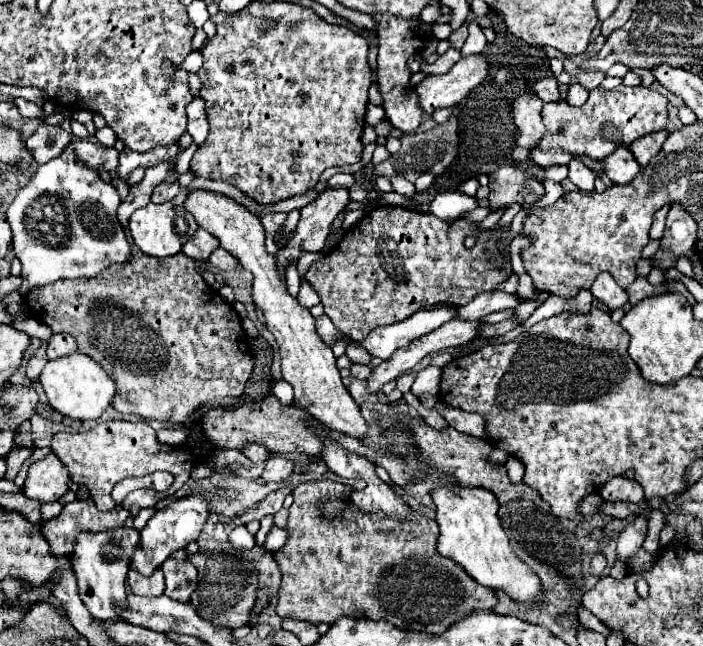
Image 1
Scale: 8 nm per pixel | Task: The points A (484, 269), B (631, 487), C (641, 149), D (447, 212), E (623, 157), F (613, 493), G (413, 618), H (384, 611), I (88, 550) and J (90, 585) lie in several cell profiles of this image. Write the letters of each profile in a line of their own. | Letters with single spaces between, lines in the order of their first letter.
A
B F
C
D
E
G H
I J

